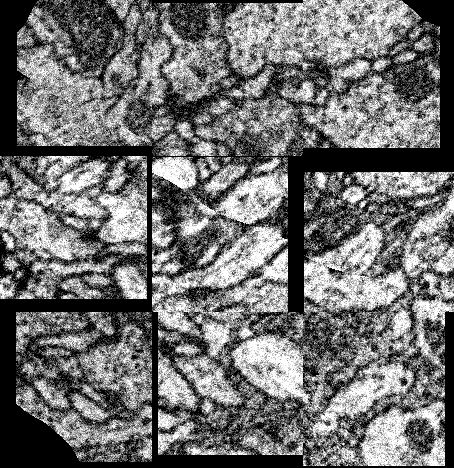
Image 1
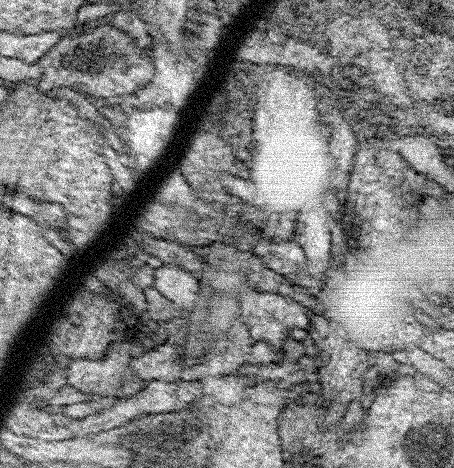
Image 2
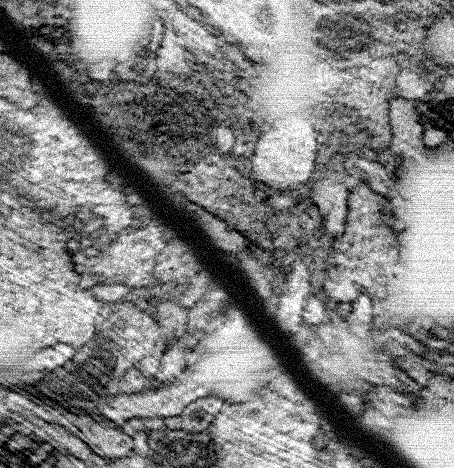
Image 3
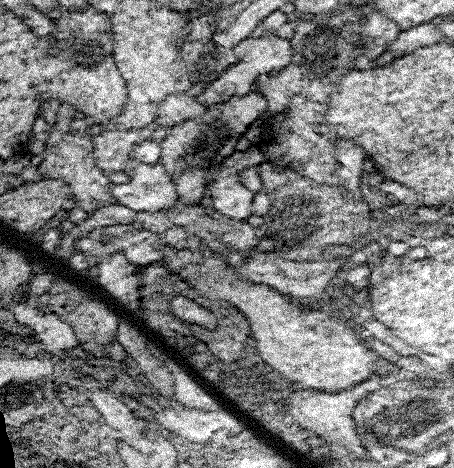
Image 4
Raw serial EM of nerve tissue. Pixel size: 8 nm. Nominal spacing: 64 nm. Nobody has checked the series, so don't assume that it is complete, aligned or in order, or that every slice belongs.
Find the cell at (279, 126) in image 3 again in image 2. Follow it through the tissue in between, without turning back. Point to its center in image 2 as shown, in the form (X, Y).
(286, 123)

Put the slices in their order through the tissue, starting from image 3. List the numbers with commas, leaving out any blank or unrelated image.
3, 1, 2, 4

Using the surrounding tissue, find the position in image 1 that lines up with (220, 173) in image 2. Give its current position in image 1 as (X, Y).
(256, 309)

